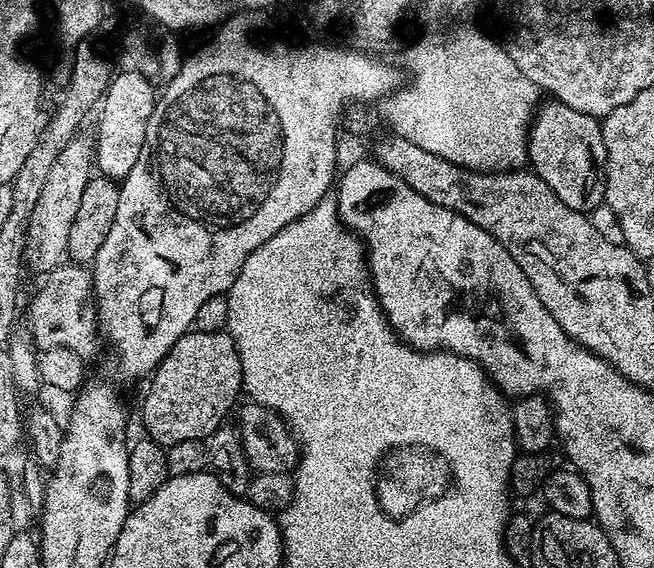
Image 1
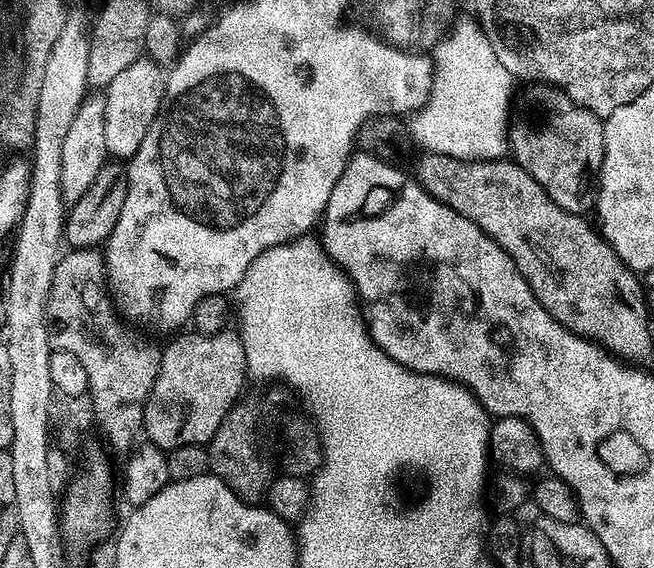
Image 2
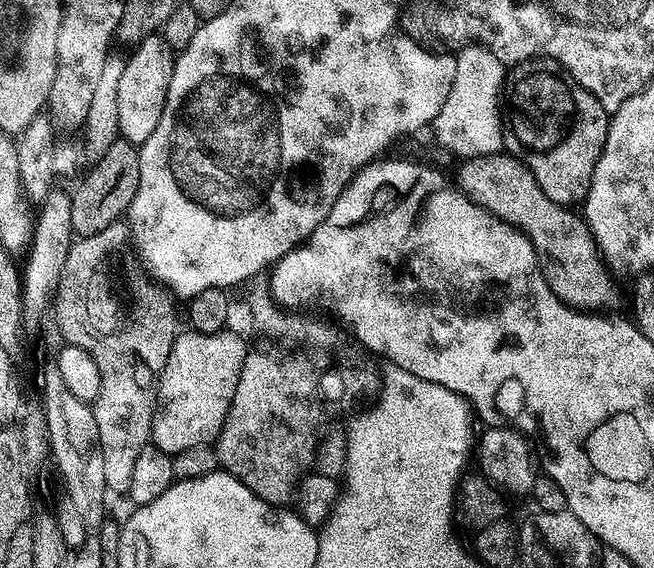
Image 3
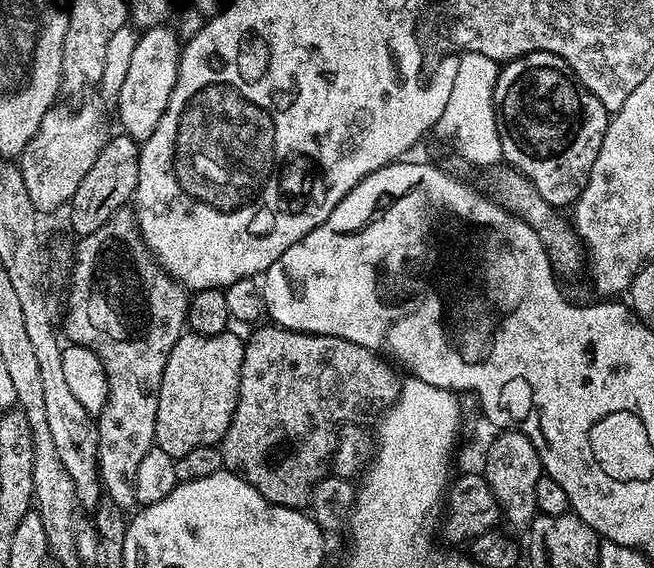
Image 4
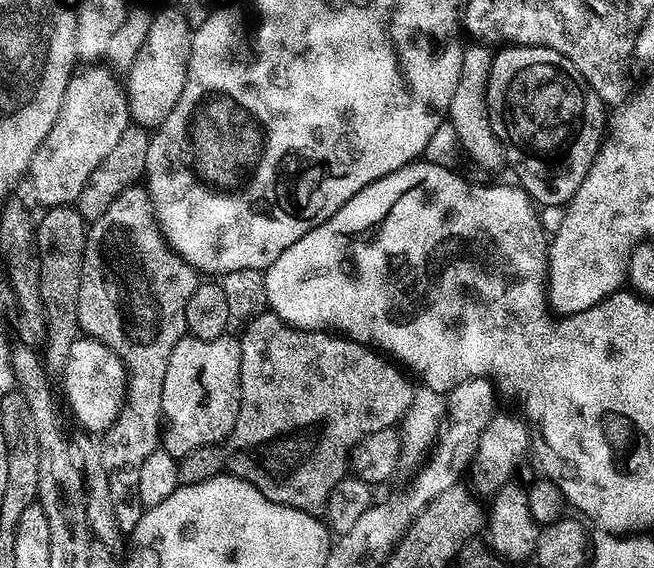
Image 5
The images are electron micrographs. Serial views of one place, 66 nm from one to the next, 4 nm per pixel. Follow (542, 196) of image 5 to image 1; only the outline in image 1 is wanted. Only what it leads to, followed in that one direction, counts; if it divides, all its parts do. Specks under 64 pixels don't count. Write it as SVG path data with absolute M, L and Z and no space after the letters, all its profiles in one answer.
M555 98L549 101L539 109L538 119L530 129L527 163L531 171L540 176L542 182L546 182L546 186L566 202L566 206L570 206L570 210L592 214L599 204L601 207L605 203L604 174L608 167L601 121Z

